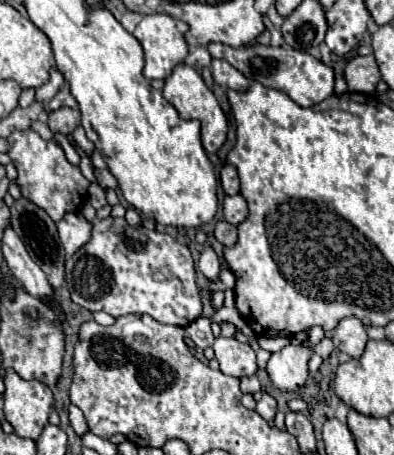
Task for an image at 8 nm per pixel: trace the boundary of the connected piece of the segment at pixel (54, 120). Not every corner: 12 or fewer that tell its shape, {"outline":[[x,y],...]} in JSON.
{"outline":[[61,107],[49,113],[53,133],[69,137],[79,125],[79,109]]}

